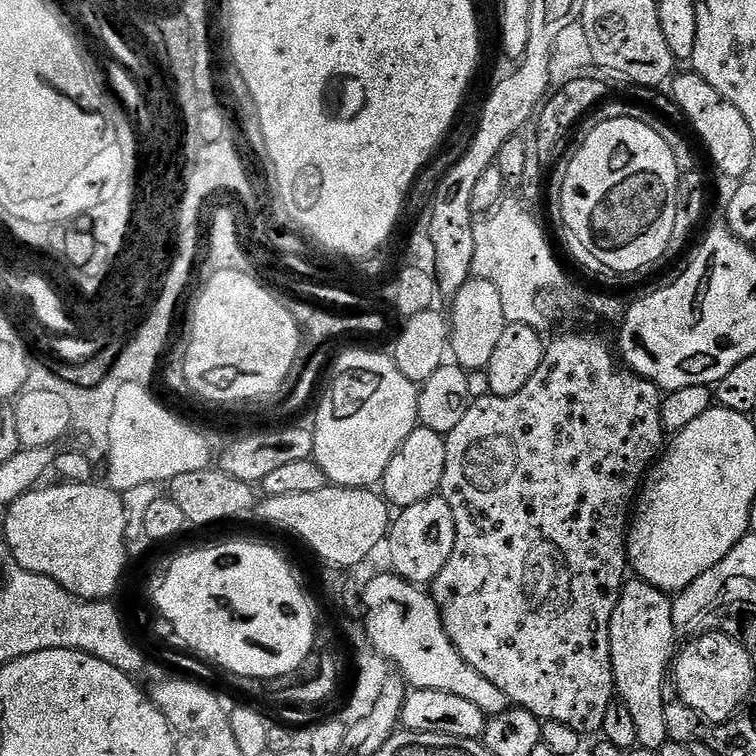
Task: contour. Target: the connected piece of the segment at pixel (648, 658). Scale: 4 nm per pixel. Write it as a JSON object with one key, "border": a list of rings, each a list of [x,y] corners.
{"border":[[[632,578],[625,583],[624,588],[620,591],[620,601],[614,610],[614,614],[610,618],[610,654],[612,655],[612,679],[616,682],[615,695],[619,697],[622,704],[629,708],[630,714],[634,718],[634,726],[636,727],[636,742],[639,747],[659,750],[666,741],[666,733],[664,730],[664,686],[670,676],[670,665],[674,660],[674,649],[676,647],[676,631],[677,621],[672,621],[672,604],[669,593],[658,590],[652,584],[639,578]]]}

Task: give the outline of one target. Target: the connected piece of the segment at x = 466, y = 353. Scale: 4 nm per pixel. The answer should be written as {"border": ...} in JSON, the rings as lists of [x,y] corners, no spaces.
{"border":[[[473,278],[456,293],[452,303],[450,352],[455,363],[465,370],[487,369],[504,329],[509,325],[506,314],[502,314],[502,294],[498,294],[498,286],[490,286],[490,282]]]}

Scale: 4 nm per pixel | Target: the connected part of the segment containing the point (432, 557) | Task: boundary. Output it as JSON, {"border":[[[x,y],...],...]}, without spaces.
{"border":[[[437,494],[422,502],[414,502],[414,506],[403,509],[397,516],[400,517],[391,521],[386,537],[386,549],[388,548],[388,556],[393,564],[391,567],[395,575],[401,576],[410,584],[431,585],[432,581],[438,578],[438,574],[442,574],[446,562],[450,562],[450,554],[454,554],[454,510],[443,495]]]}

